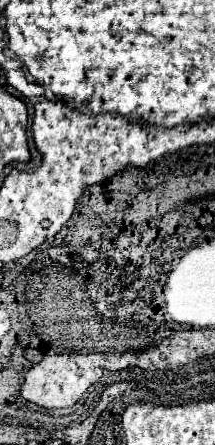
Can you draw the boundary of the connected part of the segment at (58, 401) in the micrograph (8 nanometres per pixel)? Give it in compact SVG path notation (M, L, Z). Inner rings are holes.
M58 353L58 355L46 355L42 357L40 363L32 365L26 373L24 373L24 383L20 387L20 397L24 397L30 403L36 403L40 407L48 407L48 409L56 409L56 407L72 407L74 403L78 403L78 399L88 391L88 387L92 383L90 389L100 395L106 397L104 393L104 383L98 381L102 377L102 371L98 369L86 369L88 365L88 357L84 355L66 355L66 353Z

